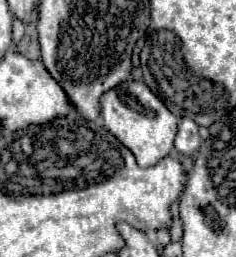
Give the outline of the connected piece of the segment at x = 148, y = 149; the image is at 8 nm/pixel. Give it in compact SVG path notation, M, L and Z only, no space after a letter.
M137 80L121 82L119 86L105 92L99 102L103 126L135 154L139 166L155 166L159 160L173 152L173 138L179 118L175 118L167 106L163 106L163 102L149 90L147 84Z

